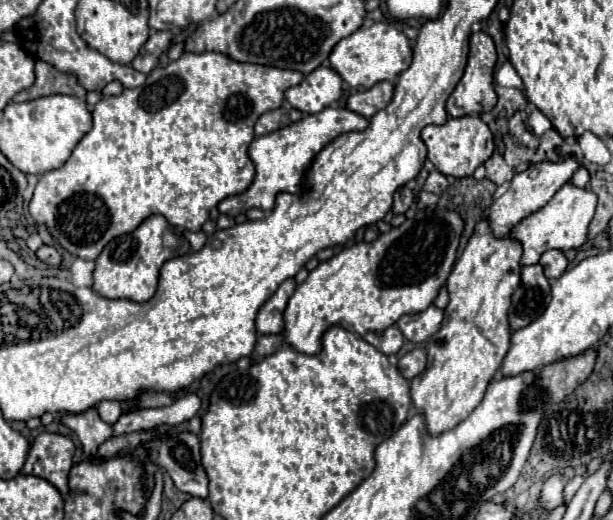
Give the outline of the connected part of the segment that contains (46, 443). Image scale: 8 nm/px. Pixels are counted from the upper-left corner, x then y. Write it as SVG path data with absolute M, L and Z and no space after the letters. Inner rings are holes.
M42 432L32 444L22 472L40 476L50 484L54 484L62 494L66 494L72 458L74 458L74 444L68 436Z

